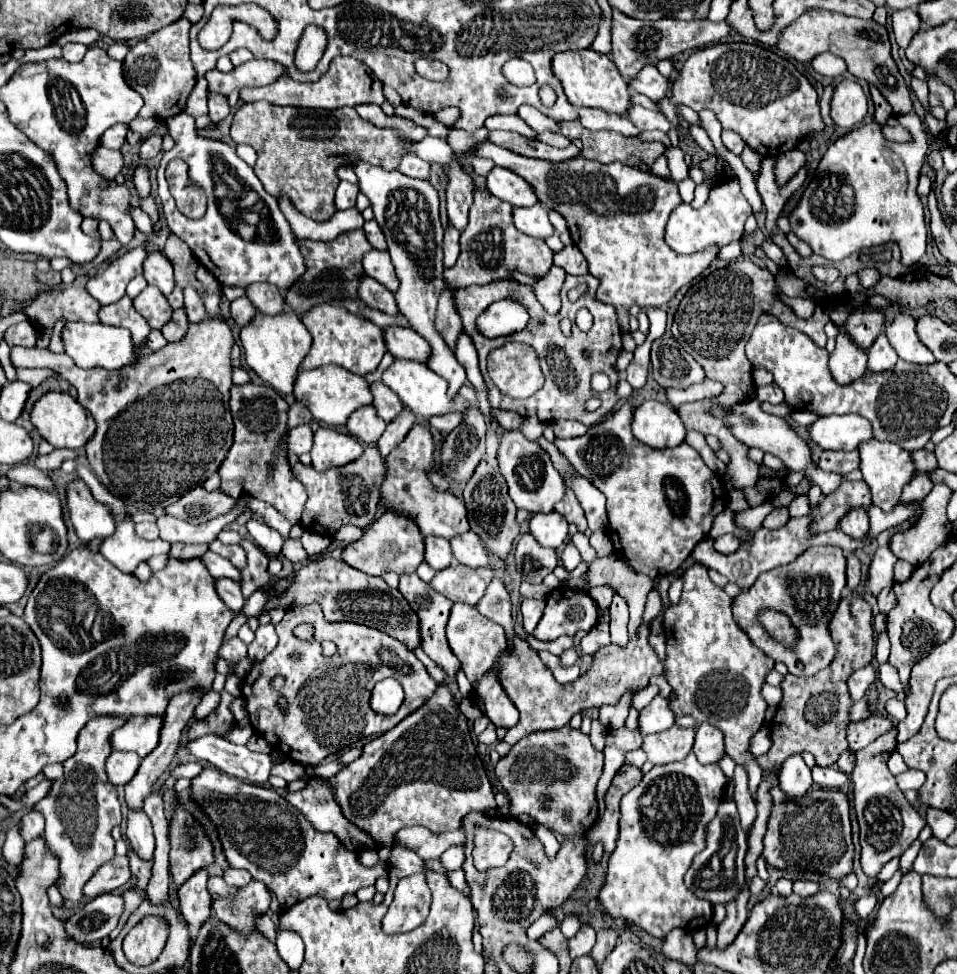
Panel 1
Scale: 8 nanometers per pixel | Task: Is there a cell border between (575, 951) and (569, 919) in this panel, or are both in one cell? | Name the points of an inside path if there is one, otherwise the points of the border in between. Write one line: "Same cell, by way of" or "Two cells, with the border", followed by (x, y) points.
Two cells, with the border (569, 939), (572, 939), (578, 933), (578, 930), (581, 928), (581, 923)

